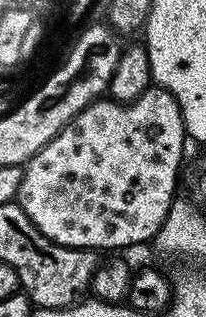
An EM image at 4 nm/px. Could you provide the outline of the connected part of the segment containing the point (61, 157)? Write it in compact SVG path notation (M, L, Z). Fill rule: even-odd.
M151 87L144 91L144 95L140 95L134 101L99 99L88 107L84 107L84 111L76 114L43 149L36 151L32 160L26 162L22 169L22 182L18 188L16 203L28 215L28 219L32 219L32 223L44 236L69 249L126 251L122 249L130 249L133 245L142 245L145 241L153 242L158 236L168 211L174 206L176 200L174 192L178 189L178 172L182 169L182 152L185 151L186 145L188 146L188 138L182 112L176 99L168 90Z

